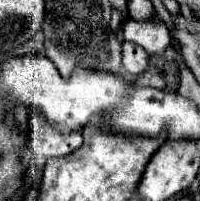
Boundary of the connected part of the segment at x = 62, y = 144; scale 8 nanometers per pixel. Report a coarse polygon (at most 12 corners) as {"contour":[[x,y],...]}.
{"contour":[[29,114],[28,147],[33,165],[68,156],[82,146],[82,134],[58,134]]}

